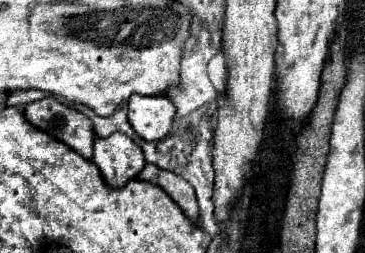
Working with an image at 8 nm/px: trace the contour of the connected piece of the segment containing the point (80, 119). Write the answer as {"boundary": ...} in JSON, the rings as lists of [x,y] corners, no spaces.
{"boundary":[[[45,97],[41,101],[25,105],[23,113],[33,127],[47,131],[55,139],[77,151],[81,157],[93,157],[95,135],[91,129],[91,121],[83,113],[55,101],[53,97]]]}

